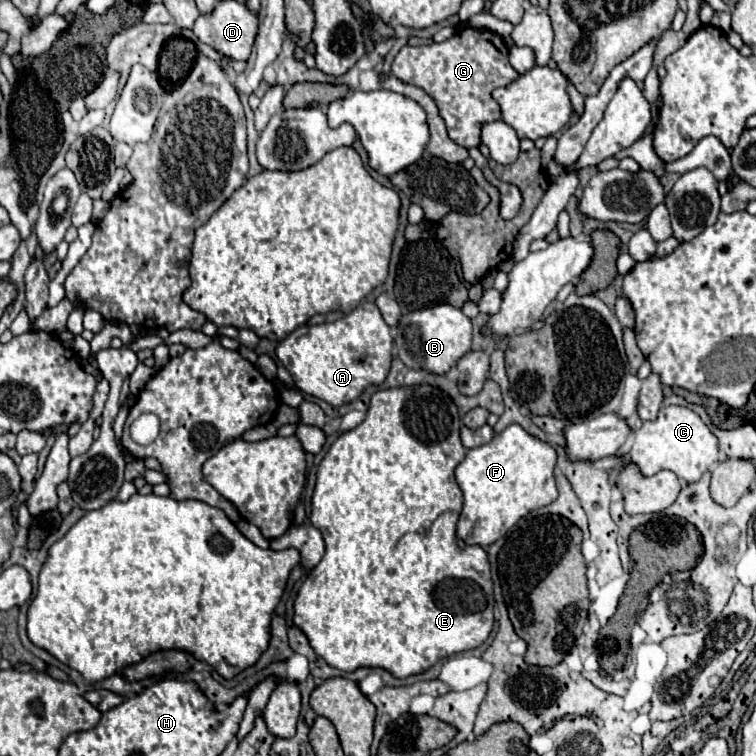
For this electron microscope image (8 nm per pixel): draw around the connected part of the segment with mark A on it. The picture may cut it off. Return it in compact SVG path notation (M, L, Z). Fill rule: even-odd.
M364 301L334 323L300 325L278 343L276 357L292 373L302 393L330 405L344 405L358 399L364 387L380 385L386 379L392 361L390 327L382 319L378 307Z

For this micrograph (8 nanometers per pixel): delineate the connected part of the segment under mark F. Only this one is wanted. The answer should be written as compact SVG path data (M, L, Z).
M510 425L506 431L496 435L488 445L470 449L466 453L466 459L456 467L456 481L464 493L464 509L458 519L456 537L468 545L480 545L480 547L492 545L520 517L556 501L558 491L554 485L554 467L556 467L556 451L548 443L528 435L520 425Z

